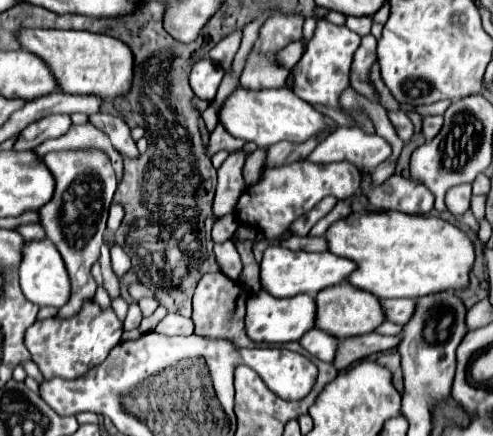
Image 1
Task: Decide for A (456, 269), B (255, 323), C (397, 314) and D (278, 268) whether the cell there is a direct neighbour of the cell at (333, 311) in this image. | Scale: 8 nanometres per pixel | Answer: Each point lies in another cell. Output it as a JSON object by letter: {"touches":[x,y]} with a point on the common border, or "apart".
{"A":{"touches":[364,290]},"B":{"touches":[316,310]},"C":{"touches":[384,309]},"D":{"touches":[330,286]}}

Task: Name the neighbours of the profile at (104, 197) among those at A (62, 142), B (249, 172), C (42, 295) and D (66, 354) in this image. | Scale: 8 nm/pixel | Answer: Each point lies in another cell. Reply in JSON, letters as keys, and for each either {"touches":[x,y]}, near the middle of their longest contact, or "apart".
{"A":{"touches":[88,149]},"B":"apart","C":{"touches":[65,267]},"D":{"touches":[77,314]}}

